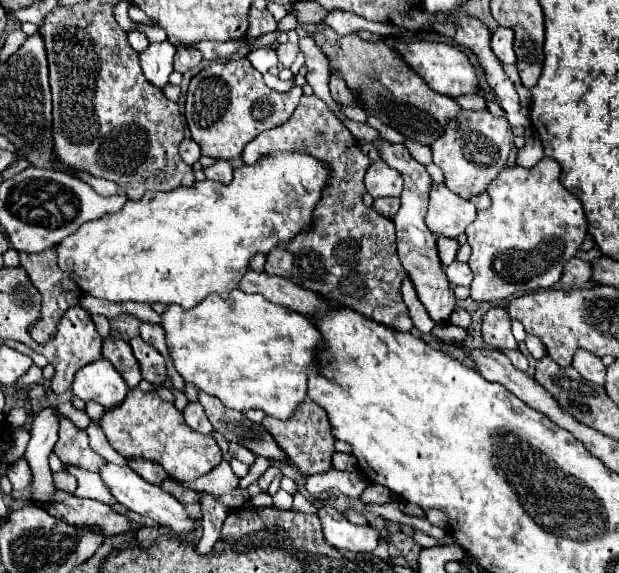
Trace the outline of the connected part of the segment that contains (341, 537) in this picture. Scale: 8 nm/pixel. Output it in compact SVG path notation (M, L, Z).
M322 505L318 509L318 517L322 523L324 539L332 547L340 551L354 551L354 553L368 553L376 549L378 533L372 527L360 527L350 523L332 505Z

